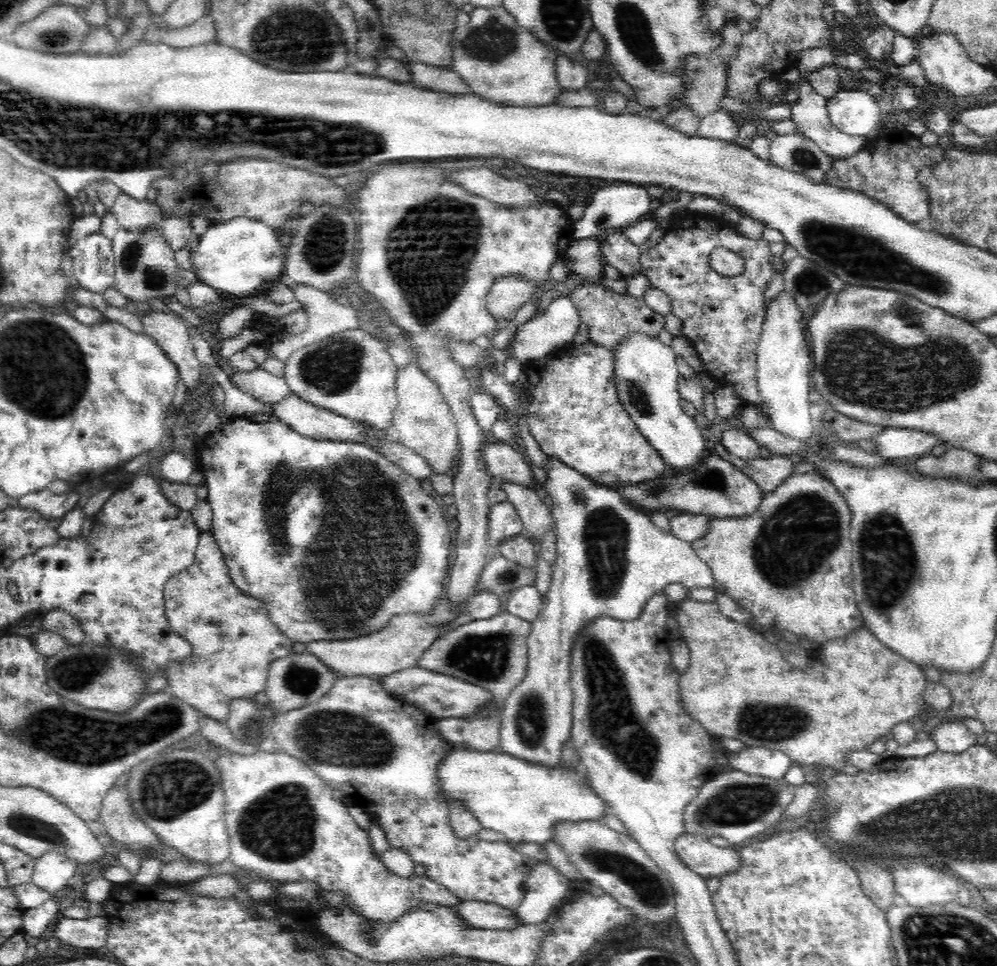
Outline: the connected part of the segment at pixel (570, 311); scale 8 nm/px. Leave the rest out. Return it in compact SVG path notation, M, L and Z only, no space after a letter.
M566 296L556 298L556 300L550 302L550 305L544 312L539 312L533 317L533 320L518 327L514 340L507 347L507 351L511 356L522 361L524 365L534 360L543 359L552 352L558 351L566 347L567 344L572 343L580 324L580 314L572 300L569 297L566 298Z

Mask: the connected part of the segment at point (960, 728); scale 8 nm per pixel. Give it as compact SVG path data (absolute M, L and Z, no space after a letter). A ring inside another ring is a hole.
M960 721L942 723L929 735L934 737L934 743L942 752L958 754L977 744L977 735Z

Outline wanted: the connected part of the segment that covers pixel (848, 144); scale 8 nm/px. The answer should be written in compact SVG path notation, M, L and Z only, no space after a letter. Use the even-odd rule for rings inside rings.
M794 66L789 68L785 73L780 75L781 78L793 82L799 88L798 100L792 102L790 106L791 120L795 123L796 132L801 133L806 138L813 140L819 147L827 153L830 158L850 158L852 154L860 152L862 148L868 146L869 140L867 137L852 137L844 132L838 130L829 121L827 115L828 100L823 96L818 95L812 86L801 78L798 69Z

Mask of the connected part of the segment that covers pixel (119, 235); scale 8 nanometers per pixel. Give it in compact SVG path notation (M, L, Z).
M120 227L111 238L115 279L113 287L130 302L148 303L153 298L172 297L179 287L178 264L174 260L174 251L162 235L162 230L148 227L143 231L132 231Z

